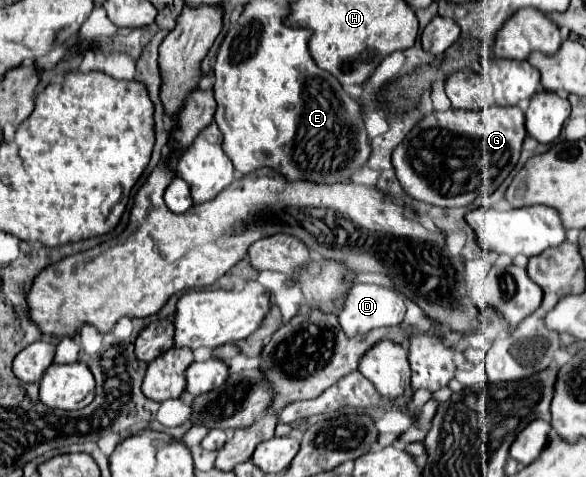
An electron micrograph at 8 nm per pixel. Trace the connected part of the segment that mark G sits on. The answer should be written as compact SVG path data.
M519 107L433 111L395 147L393 167L409 197L437 207L465 207L485 187L495 183L497 189L505 181L519 161L525 135L525 117Z

